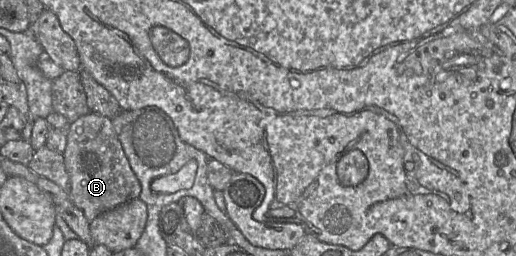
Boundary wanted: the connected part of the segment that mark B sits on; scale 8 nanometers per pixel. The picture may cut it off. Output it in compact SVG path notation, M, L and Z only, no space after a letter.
M90 112L70 124L63 152L70 177L70 200L89 222L100 214L139 197L141 185L132 170L112 120Z

